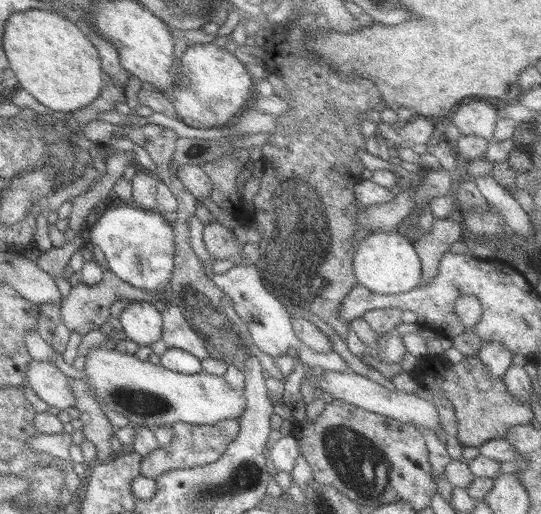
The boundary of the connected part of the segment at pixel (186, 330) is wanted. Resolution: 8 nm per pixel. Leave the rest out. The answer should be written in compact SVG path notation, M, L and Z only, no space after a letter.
M167 303L167 308L162 312L162 339L167 347L182 349L197 359L207 359L210 357L209 350L202 337L189 325L189 322L184 318L181 310L173 303Z

